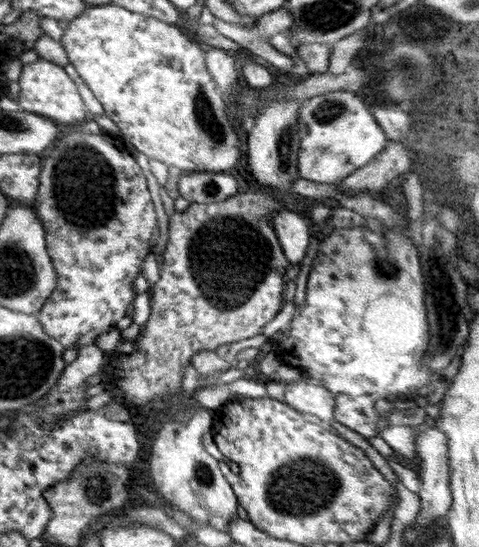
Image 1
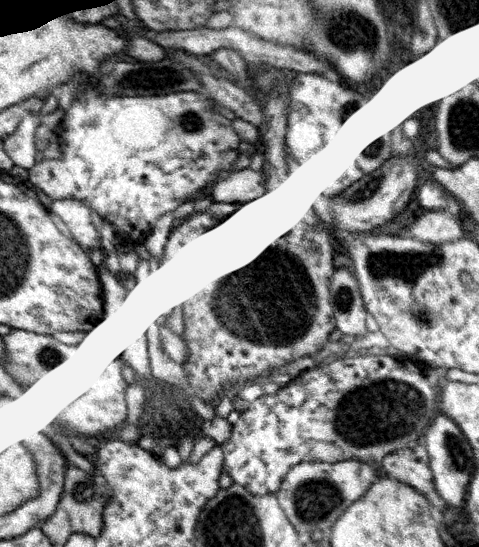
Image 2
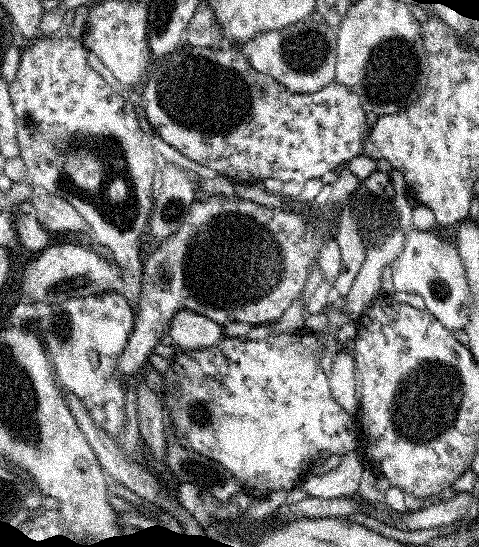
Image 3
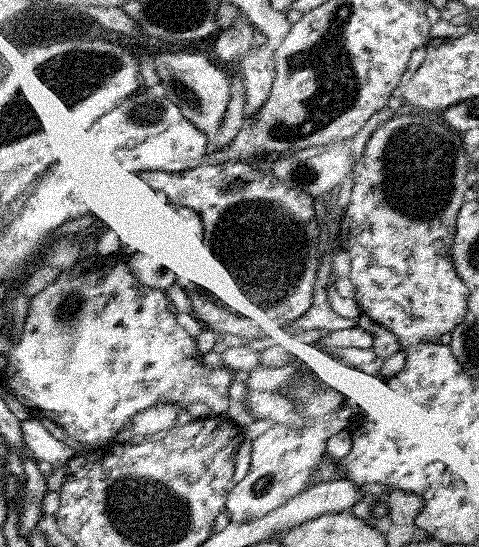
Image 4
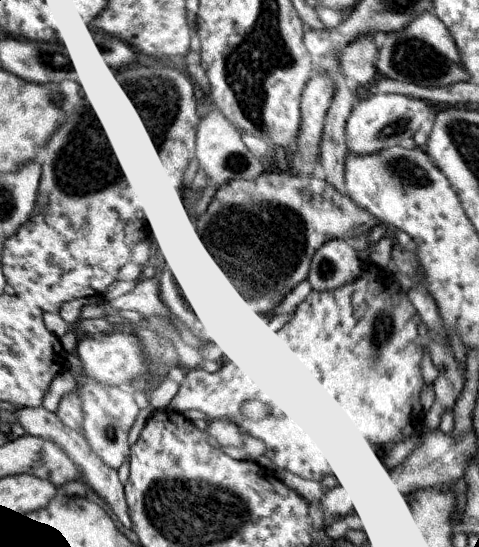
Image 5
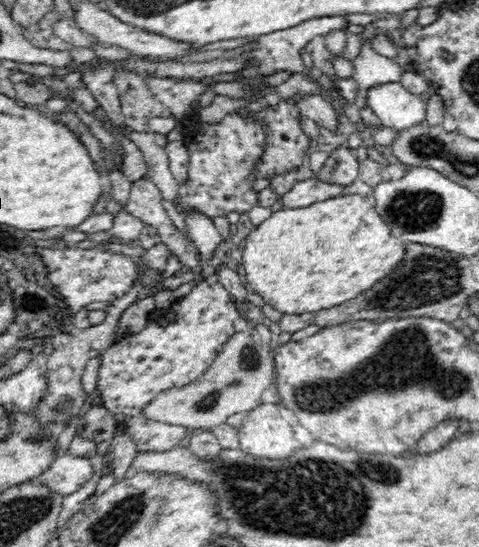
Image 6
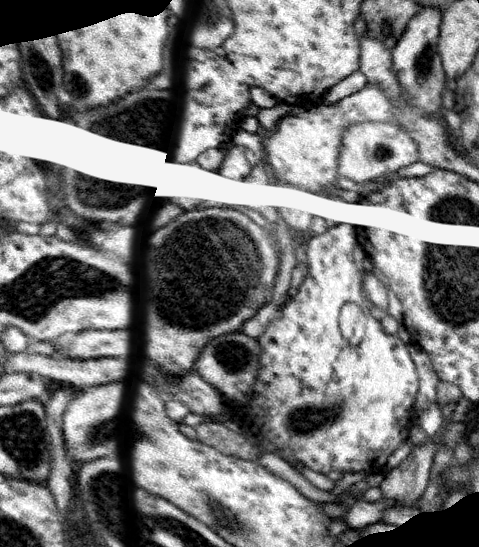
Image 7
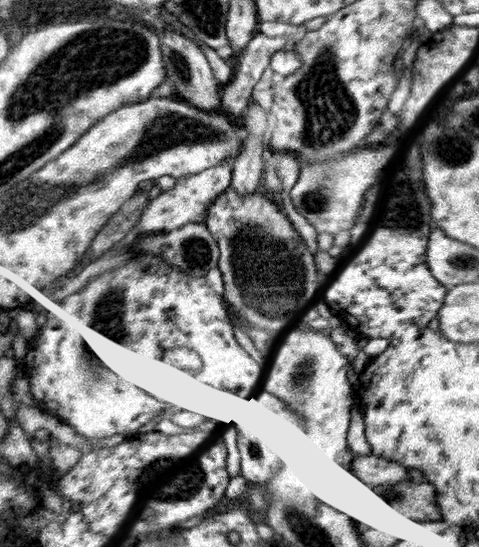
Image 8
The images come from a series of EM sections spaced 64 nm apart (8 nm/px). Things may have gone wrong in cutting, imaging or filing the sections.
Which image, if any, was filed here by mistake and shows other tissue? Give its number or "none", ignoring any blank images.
6

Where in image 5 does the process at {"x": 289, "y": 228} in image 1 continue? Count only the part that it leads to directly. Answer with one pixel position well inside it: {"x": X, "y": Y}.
{"x": 334, "y": 264}

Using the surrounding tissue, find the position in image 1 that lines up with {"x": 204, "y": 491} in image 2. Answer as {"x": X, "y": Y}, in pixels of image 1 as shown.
{"x": 62, "y": 380}

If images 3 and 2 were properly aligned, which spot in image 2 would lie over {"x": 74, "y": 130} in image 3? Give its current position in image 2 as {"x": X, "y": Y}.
{"x": 467, "y": 313}

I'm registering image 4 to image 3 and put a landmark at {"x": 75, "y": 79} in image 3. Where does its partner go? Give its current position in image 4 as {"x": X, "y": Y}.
{"x": 396, "y": 44}

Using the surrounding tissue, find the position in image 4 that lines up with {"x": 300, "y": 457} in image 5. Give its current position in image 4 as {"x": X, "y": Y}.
{"x": 84, "y": 420}

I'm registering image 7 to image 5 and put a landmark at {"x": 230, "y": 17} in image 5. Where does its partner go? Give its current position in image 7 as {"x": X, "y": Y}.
{"x": 2, "y": 261}

